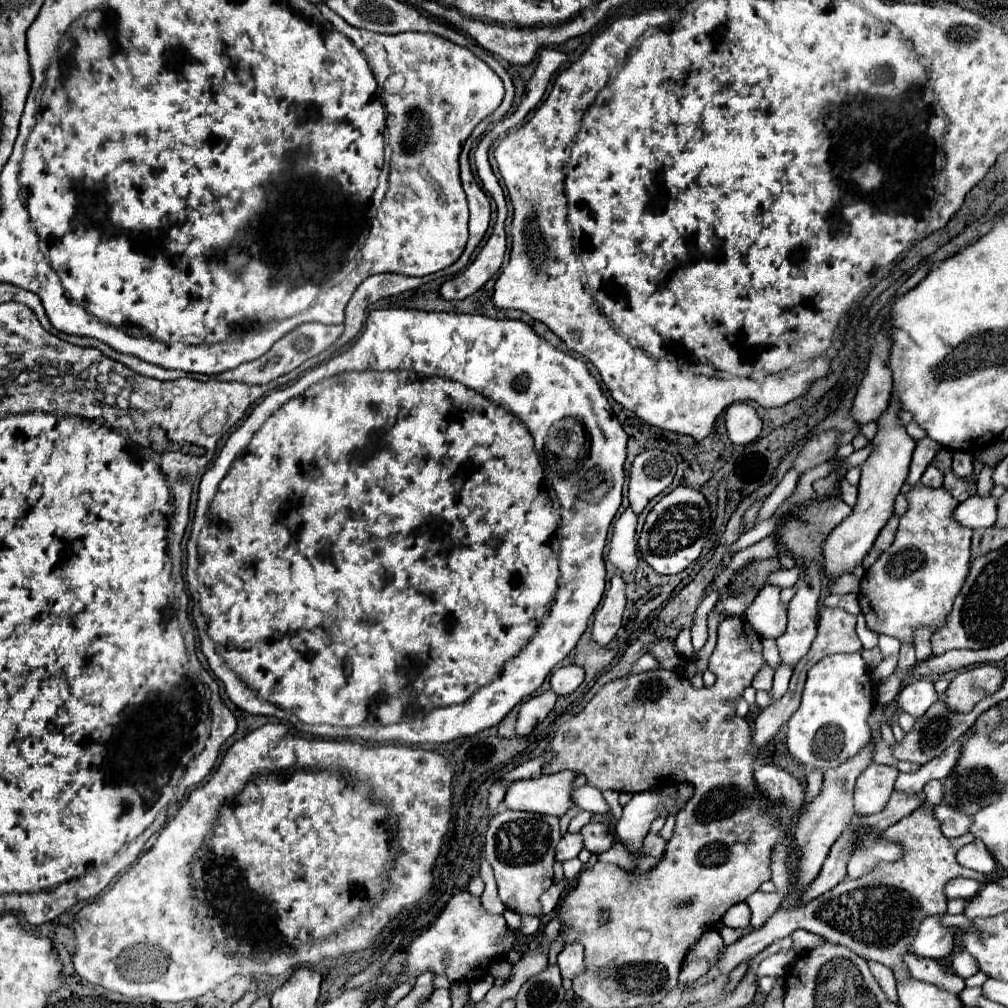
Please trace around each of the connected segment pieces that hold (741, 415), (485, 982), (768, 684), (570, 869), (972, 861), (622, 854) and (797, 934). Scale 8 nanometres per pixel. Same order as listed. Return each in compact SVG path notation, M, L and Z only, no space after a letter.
M746 403L730 405L726 409L724 425L726 425L728 439L732 443L736 443L736 445L748 445L748 443L752 443L760 435L760 431L762 431L760 417Z
M491 975L473 981L470 985L470 997L474 1001L482 1001L492 985L494 985L494 978Z
M764 665L764 669L760 669L760 673L752 679L752 687L762 689L762 691L770 691L772 689L772 675L774 675L772 667Z
M580 859L564 861L564 863L562 863L562 867L564 867L564 879L566 879L568 883L574 883L574 881L576 881L576 877L580 875L580 871L582 871L582 863L580 863Z
M980 839L960 849L960 865L980 873L992 873L998 867L996 859L992 857L992 853L988 853L986 845Z
M615 842L610 849L600 854L598 859L608 861L608 863L618 865L618 867L628 871L634 868L634 857L628 853L622 843Z
M794 931L794 933L792 933L792 939L794 939L794 949L796 949L798 953L808 951L808 949L814 949L814 947L818 947L820 943L824 943L822 937L812 935L812 933L808 933L808 931Z

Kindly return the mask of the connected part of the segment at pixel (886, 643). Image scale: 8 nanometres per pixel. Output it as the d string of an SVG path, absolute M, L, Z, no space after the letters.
M880 635L878 647L880 647L880 651L884 653L884 657L888 657L888 655L892 655L892 653L898 653L900 641L896 641L894 637L888 637L888 635Z

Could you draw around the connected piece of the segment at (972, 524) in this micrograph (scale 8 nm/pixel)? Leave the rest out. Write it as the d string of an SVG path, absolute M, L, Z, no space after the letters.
M968 497L966 501L958 503L958 507L952 511L952 517L956 523L968 527L968 529L988 529L996 521L996 499L994 497Z

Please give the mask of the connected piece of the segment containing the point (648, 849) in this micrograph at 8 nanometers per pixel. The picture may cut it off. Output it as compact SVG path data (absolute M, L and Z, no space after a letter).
M648 833L646 839L644 839L644 845L642 845L644 853L646 855L652 855L652 857L660 857L666 849L666 841L660 837L660 833Z

